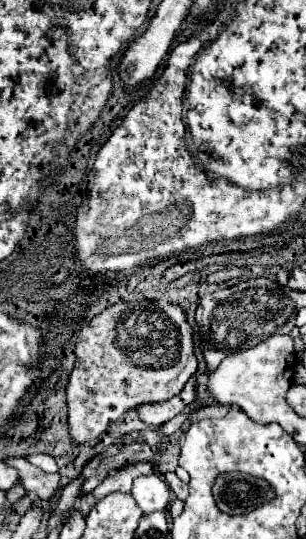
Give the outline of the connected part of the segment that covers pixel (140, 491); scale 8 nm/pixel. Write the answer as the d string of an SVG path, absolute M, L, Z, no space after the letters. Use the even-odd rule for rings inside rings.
M156 473L136 477L132 485L132 497L144 513L166 511L170 505L170 489L166 481Z

